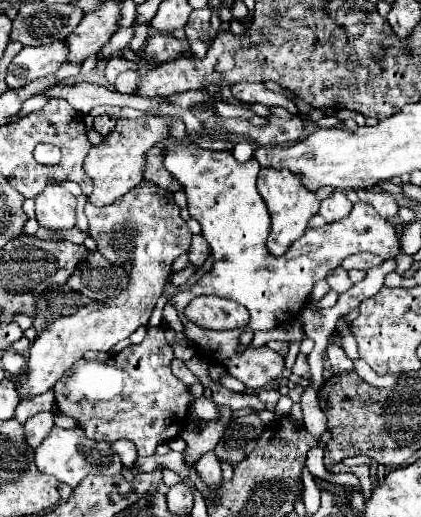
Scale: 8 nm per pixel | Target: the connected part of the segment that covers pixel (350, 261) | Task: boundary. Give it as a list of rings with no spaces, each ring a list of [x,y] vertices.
[[[358,253],[358,255],[346,257],[346,259],[342,261],[342,267],[344,267],[346,271],[350,271],[350,269],[362,269],[362,271],[366,271],[366,269],[376,267],[376,265],[380,265],[380,263],[382,263],[382,259],[378,259],[378,257],[372,255],[372,253]]]

